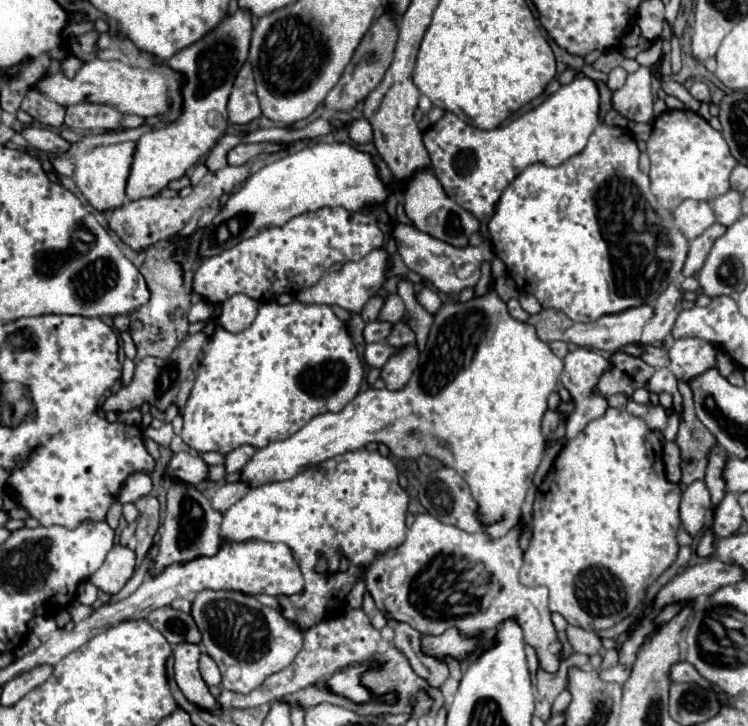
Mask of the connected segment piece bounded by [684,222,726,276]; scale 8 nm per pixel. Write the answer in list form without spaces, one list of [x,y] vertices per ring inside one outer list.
[[[716,222],[704,234],[700,234],[698,238],[694,238],[690,242],[690,252],[688,252],[688,258],[686,258],[686,264],[684,264],[684,276],[692,276],[692,274],[696,274],[702,268],[712,244],[720,236],[724,236],[724,232],[726,232],[726,226]]]

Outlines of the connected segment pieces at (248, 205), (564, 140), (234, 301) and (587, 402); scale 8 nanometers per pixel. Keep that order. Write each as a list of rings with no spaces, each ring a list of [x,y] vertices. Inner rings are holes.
[[[314,144],[254,172],[220,208],[208,230],[202,234],[198,256],[212,258],[234,248],[246,238],[256,236],[270,226],[282,226],[290,218],[324,206],[342,206],[346,210],[366,210],[370,204],[384,204],[388,190],[378,178],[372,158],[350,144]]]
[[[578,78],[548,96],[538,108],[494,130],[478,130],[446,112],[424,132],[424,146],[444,192],[480,220],[488,220],[496,212],[496,204],[506,186],[524,168],[538,162],[544,166],[560,166],[570,156],[582,152],[598,126],[598,106],[596,84],[590,78]]]
[[[236,294],[222,304],[222,310],[218,316],[204,322],[202,332],[210,338],[216,330],[216,326],[220,326],[232,334],[238,334],[254,322],[256,314],[258,314],[258,302],[246,294]]]
[[[574,348],[572,352],[568,352],[568,356],[564,358],[564,370],[562,370],[562,376],[560,376],[560,382],[568,388],[568,392],[572,394],[572,400],[574,400],[574,410],[568,418],[568,430],[566,430],[566,438],[574,438],[590,420],[598,418],[598,416],[604,416],[606,408],[608,408],[608,402],[606,398],[602,396],[594,396],[592,394],[592,388],[594,384],[598,382],[598,376],[610,368],[608,360],[600,354],[600,352],[594,352],[594,350],[588,350],[588,348]]]

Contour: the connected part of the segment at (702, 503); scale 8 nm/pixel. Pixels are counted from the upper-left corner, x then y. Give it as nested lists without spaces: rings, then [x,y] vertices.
[[[696,480],[682,494],[682,502],[680,502],[682,528],[690,536],[696,536],[706,524],[708,510],[710,510],[710,492],[702,480]]]

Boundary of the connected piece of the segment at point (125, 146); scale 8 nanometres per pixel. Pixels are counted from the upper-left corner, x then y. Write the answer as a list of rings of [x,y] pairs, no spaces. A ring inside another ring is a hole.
[[[122,142],[116,146],[100,146],[94,150],[88,150],[78,156],[76,170],[74,170],[74,182],[82,196],[100,212],[108,212],[114,208],[120,208],[126,200],[126,178],[130,172],[130,162],[134,154],[132,142]]]

